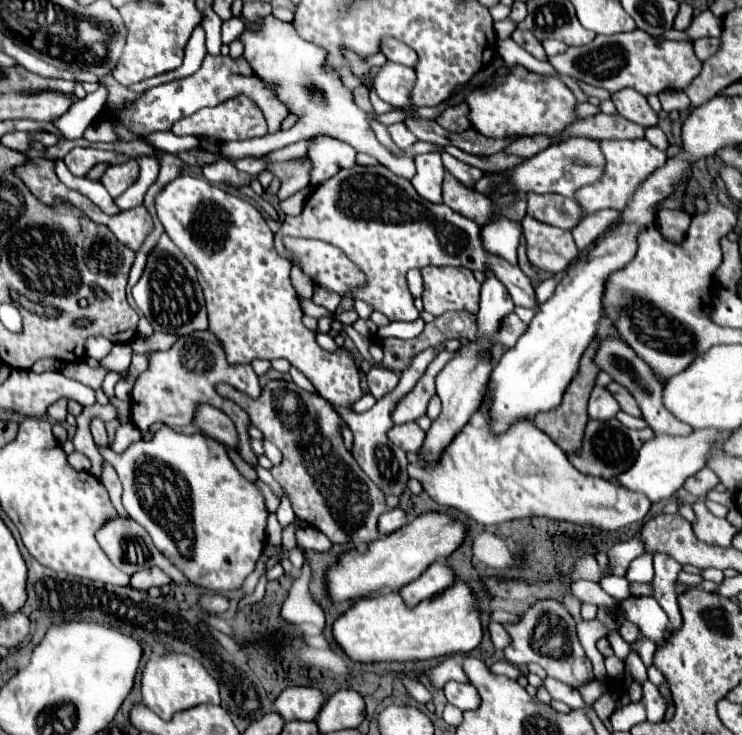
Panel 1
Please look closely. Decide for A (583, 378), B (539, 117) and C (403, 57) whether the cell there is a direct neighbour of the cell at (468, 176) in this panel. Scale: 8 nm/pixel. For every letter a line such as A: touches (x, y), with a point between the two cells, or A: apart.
A: apart
B: apart
C: apart

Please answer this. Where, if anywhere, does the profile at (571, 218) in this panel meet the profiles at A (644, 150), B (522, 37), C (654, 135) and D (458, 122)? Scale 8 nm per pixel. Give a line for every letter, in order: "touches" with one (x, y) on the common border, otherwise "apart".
A: touches (580, 207)
B: apart
C: apart
D: apart

